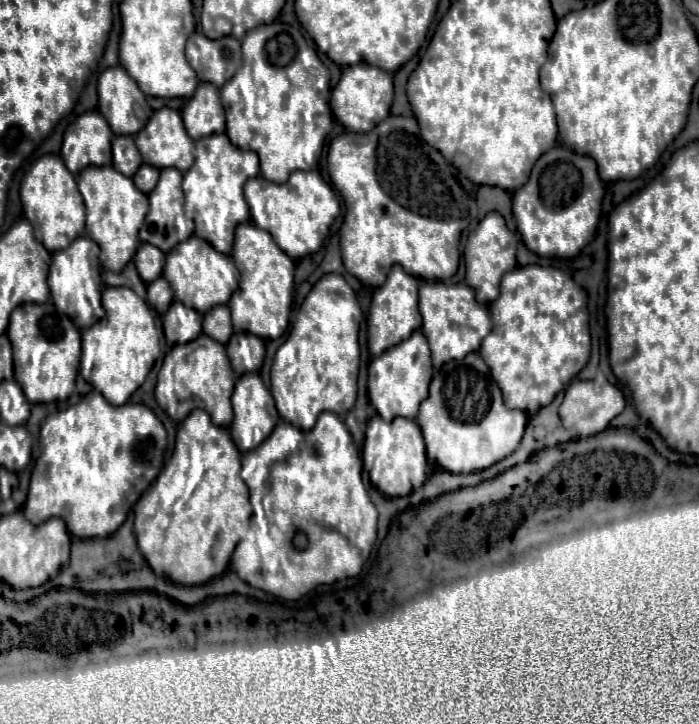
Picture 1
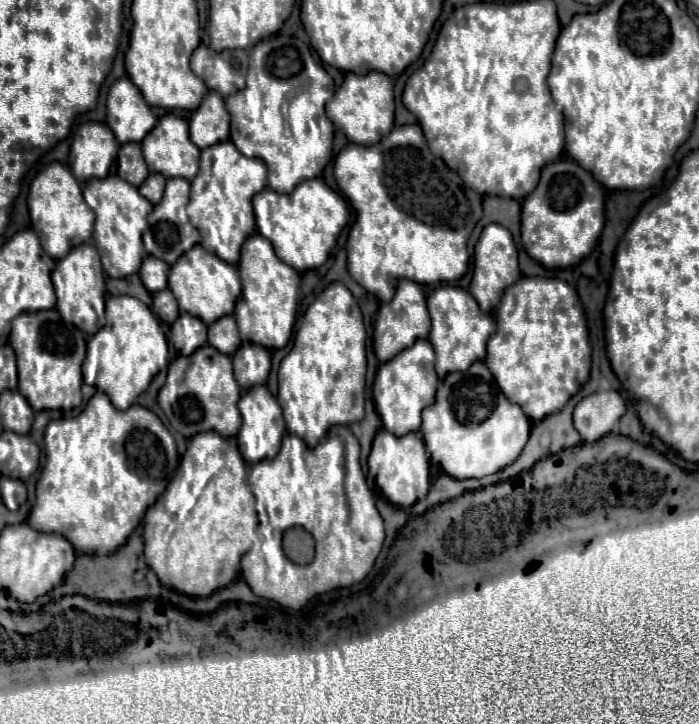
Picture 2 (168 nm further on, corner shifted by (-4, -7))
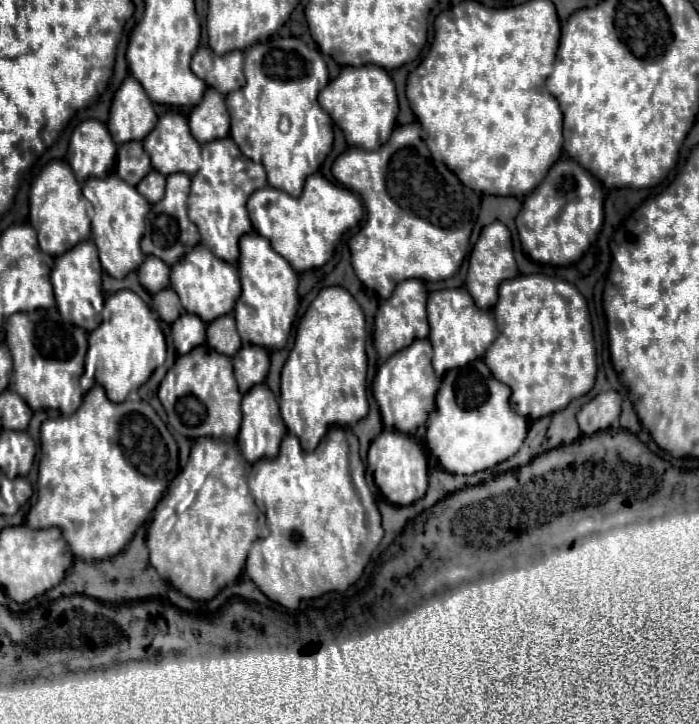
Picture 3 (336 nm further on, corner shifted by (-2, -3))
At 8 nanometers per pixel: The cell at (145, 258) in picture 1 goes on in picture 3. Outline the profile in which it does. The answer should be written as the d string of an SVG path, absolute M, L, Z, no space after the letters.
M148 255L142 263L142 267L138 269L142 287L152 295L170 287L168 275L170 275L170 267L166 267L166 263L162 263L162 259L154 259L154 255Z

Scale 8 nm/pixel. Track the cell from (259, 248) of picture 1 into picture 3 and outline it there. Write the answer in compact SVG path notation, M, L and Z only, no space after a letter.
M248 233L240 239L238 269L242 295L236 301L234 317L242 341L266 347L268 351L284 349L298 307L298 273L290 267L290 263L286 263L286 259L282 259L282 255L270 247L270 241L258 233Z

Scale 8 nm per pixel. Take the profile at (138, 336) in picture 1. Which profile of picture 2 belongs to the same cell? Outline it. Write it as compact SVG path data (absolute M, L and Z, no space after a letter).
M120 295L106 299L106 325L88 339L82 366L84 382L104 391L116 407L128 409L144 393L152 377L168 365L168 343L158 317L136 297Z

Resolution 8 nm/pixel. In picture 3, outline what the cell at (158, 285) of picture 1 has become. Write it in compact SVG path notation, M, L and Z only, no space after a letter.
M172 289L156 293L154 299L152 299L152 307L160 315L160 319L166 321L166 323L174 323L180 317L180 313L182 313L180 299L178 299L178 295L174 295Z

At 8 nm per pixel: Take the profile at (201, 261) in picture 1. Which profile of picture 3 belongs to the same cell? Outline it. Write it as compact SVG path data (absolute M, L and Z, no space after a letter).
M204 245L194 247L194 251L190 251L190 255L184 255L170 273L170 281L172 281L172 289L178 293L182 307L192 313L198 315L204 323L210 323L222 315L228 315L234 311L234 303L238 299L238 291L240 291L240 283L238 283L238 269L232 263L226 263L222 259L218 259L210 249L206 249Z

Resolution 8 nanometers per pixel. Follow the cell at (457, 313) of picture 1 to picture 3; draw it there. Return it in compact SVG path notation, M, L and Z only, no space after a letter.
M464 287L458 289L442 289L430 293L428 299L428 323L430 323L430 343L434 347L432 367L436 375L444 375L454 367L464 367L466 363L480 359L490 343L496 339L496 323L494 319L478 309L470 299L470 293Z

